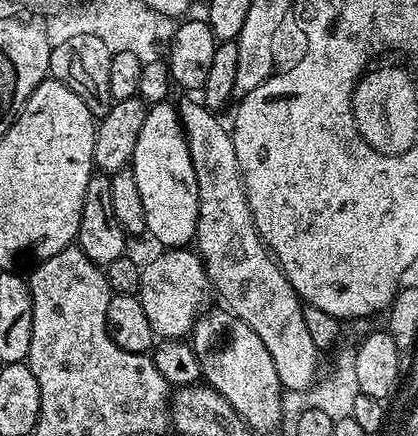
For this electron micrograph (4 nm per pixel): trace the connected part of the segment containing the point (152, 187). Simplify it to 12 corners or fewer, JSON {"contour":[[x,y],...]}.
{"contour":[[177,105],[149,107],[130,165],[147,235],[191,245],[198,182]]}

